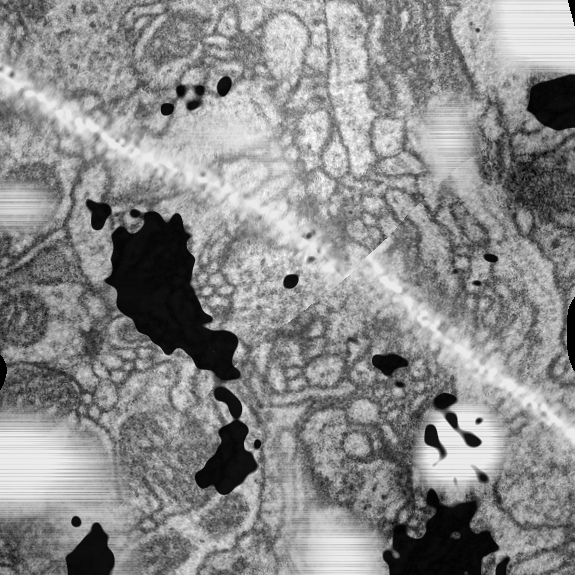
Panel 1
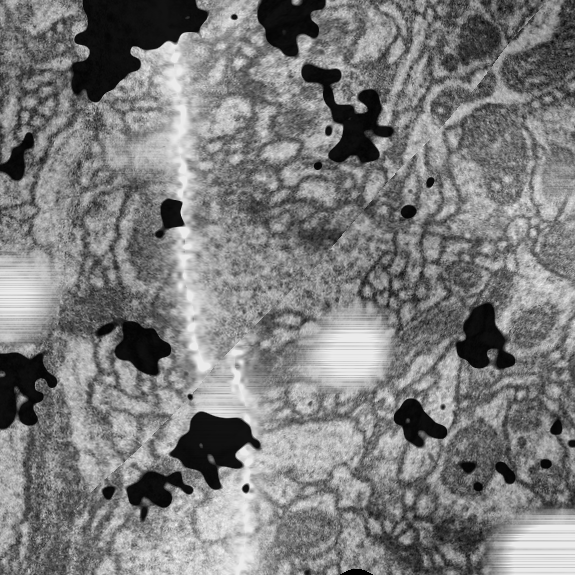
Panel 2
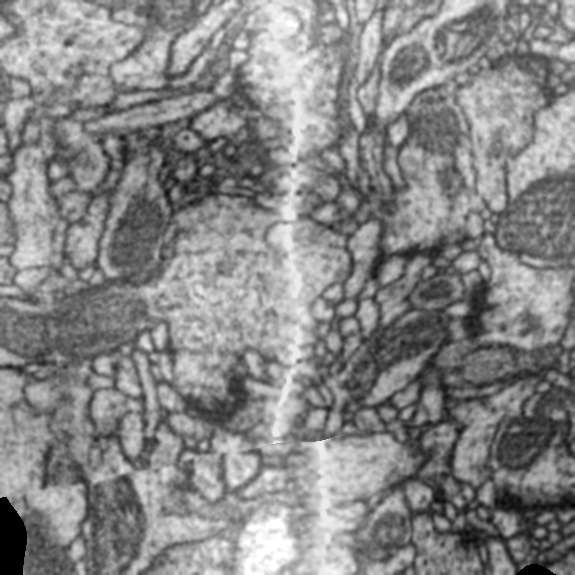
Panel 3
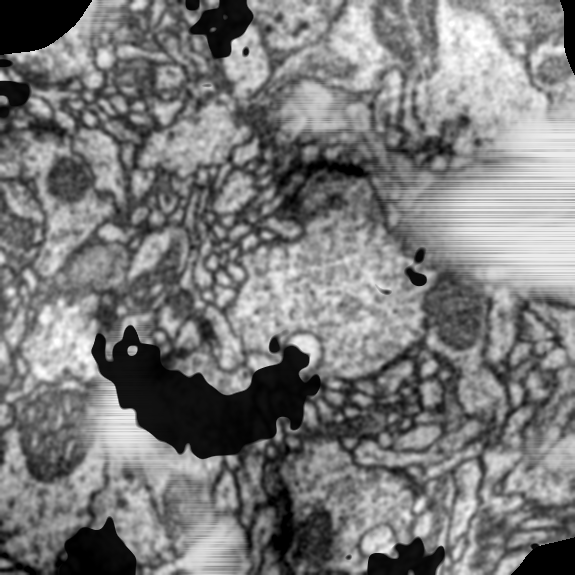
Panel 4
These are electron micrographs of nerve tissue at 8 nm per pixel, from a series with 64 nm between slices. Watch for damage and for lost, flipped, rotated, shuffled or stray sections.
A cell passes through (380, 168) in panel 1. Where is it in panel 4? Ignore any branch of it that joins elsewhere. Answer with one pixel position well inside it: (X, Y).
(386, 110)

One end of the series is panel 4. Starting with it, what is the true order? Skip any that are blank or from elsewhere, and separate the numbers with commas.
4, 3, 2, 1

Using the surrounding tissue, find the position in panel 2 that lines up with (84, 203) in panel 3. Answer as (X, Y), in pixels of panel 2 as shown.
(112, 181)

